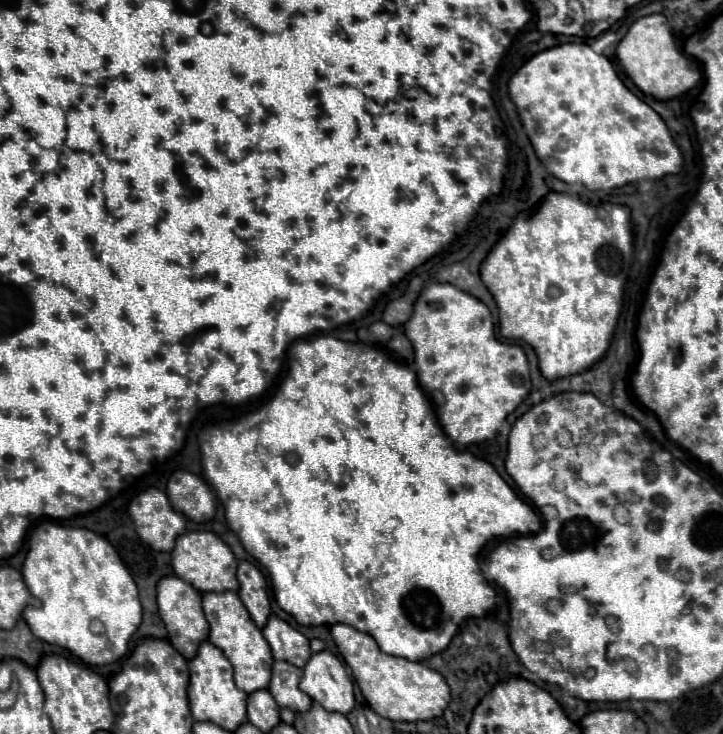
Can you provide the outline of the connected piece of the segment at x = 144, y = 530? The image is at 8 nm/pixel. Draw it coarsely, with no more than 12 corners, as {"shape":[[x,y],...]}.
{"shape":[[149,488],[127,508],[139,538],[171,552],[185,516]]}

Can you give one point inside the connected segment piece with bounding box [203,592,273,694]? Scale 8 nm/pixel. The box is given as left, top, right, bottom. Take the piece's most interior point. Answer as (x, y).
(230, 628)

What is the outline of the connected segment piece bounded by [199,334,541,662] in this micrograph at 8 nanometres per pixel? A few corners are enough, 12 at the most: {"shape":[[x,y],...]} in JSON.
{"shape":[[295,340],[199,434],[303,626],[427,660],[541,530],[413,366]]}

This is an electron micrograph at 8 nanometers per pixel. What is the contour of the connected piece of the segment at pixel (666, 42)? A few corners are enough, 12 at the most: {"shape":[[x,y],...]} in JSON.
{"shape":[[663,14],[639,18],[617,58],[643,94],[681,96],[703,78]]}

